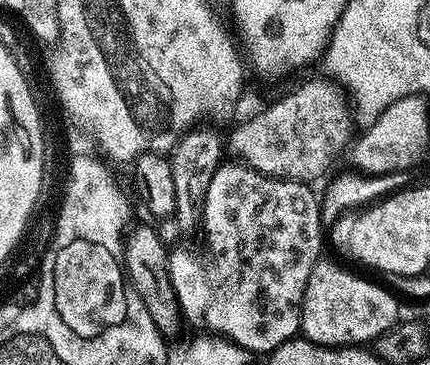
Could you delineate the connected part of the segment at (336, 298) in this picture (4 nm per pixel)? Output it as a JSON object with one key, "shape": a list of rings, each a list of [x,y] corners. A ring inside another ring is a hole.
{"shape":[[[327,259],[313,267],[309,283],[303,296],[303,315],[301,333],[304,338],[318,345],[332,347],[363,347],[374,342],[386,329],[400,320],[396,294],[390,288],[382,289],[347,269]]]}

